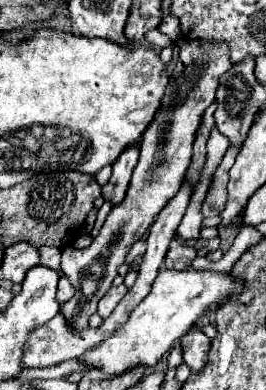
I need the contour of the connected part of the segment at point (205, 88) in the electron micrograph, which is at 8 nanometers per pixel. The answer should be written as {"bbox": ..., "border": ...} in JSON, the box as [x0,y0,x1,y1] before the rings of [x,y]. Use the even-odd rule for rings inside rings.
{"bbox":[61,39,231,329],"border":[[[179,39],[177,45],[179,45],[177,65],[165,89],[163,105],[157,111],[155,121],[143,133],[143,141],[139,145],[141,157],[133,171],[133,179],[123,203],[111,209],[99,235],[87,249],[73,249],[73,247],[63,249],[61,269],[75,287],[75,295],[63,305],[61,315],[67,317],[67,321],[71,321],[75,329],[89,327],[89,317],[97,311],[99,299],[111,289],[111,283],[117,277],[117,269],[119,265],[125,263],[131,245],[149,231],[159,211],[179,191],[187,167],[191,165],[191,145],[195,139],[195,129],[199,127],[203,111],[215,101],[219,77],[231,67],[229,47],[225,43],[217,45],[209,41]]]}

